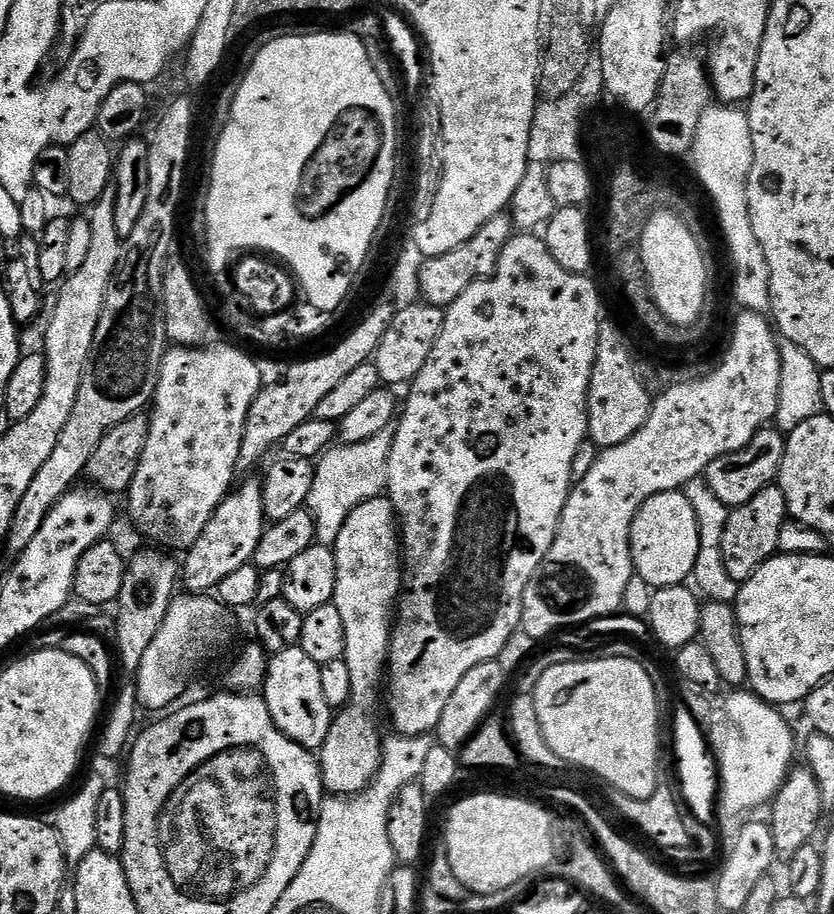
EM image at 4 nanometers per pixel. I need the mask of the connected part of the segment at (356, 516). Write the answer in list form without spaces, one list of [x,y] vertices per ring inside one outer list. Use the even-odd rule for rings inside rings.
[[[387,495],[375,496],[362,506],[350,510],[350,516],[342,525],[334,549],[338,562],[338,582],[334,590],[334,603],[342,614],[342,626],[346,626],[346,650],[344,661],[350,666],[350,699],[348,705],[332,717],[330,734],[318,750],[320,773],[325,789],[338,796],[352,796],[371,784],[380,769],[382,732],[376,729],[376,707],[382,704],[382,681],[388,667],[388,643],[392,637],[394,609],[402,591],[402,541],[398,535],[398,517]]]

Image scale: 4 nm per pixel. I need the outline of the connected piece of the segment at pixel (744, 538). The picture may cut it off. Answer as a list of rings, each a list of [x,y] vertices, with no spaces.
[[[778,486],[758,490],[750,502],[729,511],[725,534],[722,535],[722,558],[725,560],[726,573],[730,578],[743,582],[758,571],[770,557],[780,552],[778,537],[782,526],[790,519],[786,498]]]

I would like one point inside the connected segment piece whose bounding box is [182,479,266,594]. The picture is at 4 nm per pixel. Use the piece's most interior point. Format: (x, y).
(232, 536)

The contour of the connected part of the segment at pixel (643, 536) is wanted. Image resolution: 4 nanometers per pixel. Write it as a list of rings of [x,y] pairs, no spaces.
[[[683,491],[654,494],[641,506],[630,530],[630,546],[635,575],[646,578],[653,590],[684,584],[693,575],[699,550],[698,519]]]

